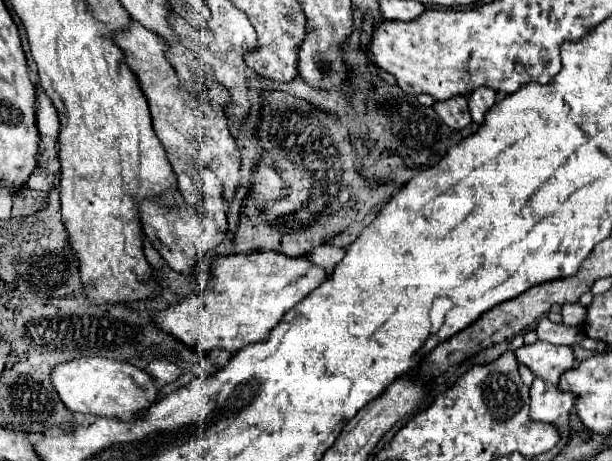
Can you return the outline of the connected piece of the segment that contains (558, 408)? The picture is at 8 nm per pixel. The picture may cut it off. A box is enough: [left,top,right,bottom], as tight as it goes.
[530,378,574,424]

